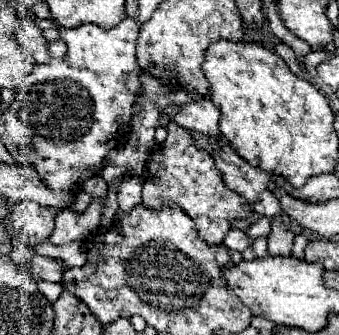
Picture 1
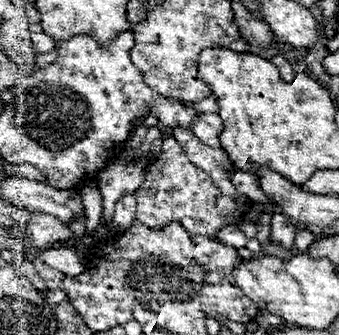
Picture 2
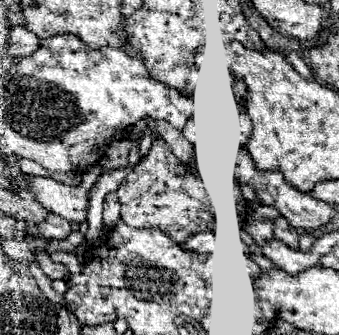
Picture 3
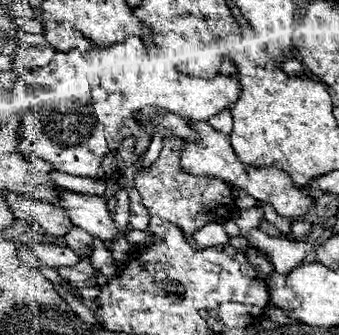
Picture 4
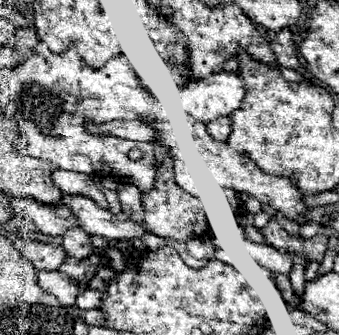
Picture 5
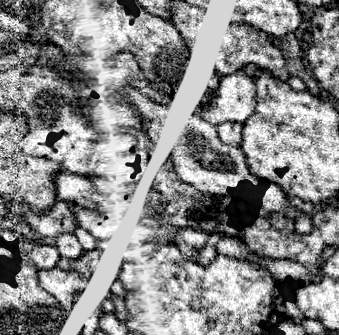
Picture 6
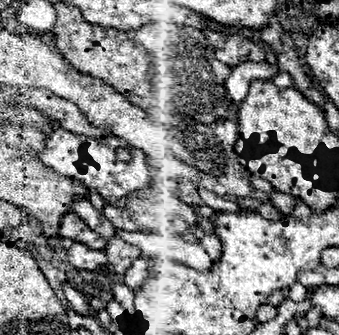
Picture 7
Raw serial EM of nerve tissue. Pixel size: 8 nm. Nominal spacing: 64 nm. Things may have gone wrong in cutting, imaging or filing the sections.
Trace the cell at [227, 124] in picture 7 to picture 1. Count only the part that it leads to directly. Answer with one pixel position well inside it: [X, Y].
[202, 116]

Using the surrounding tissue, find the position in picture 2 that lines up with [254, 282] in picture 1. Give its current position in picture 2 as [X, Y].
[257, 275]

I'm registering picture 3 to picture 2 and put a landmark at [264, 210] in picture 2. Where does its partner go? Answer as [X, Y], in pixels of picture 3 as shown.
[268, 217]

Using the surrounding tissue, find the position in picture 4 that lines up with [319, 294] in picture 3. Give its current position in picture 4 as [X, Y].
[308, 285]

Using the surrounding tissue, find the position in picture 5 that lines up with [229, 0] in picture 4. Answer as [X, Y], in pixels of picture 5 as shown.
[241, 3]

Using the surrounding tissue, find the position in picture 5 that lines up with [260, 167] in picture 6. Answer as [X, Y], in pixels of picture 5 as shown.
[266, 163]

